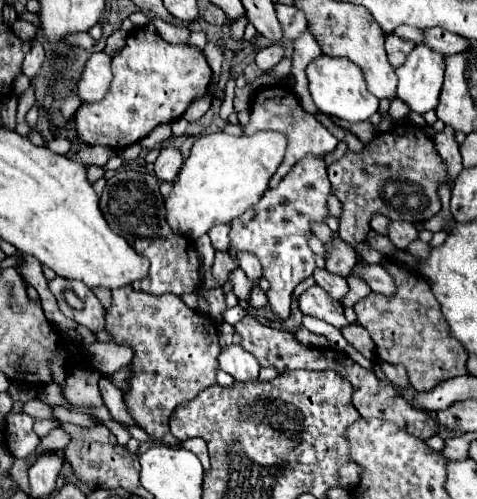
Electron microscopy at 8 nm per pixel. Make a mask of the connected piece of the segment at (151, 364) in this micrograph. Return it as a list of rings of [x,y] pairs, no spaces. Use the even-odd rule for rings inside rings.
[[[125,285],[113,289],[113,303],[105,313],[105,331],[117,345],[133,349],[129,391],[123,393],[131,419],[151,437],[173,445],[175,437],[169,433],[173,409],[215,385],[217,357],[221,353],[215,321],[189,309],[177,295],[149,295]]]

